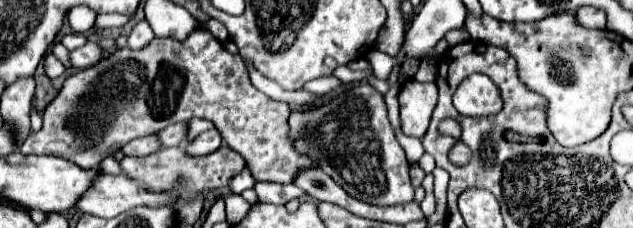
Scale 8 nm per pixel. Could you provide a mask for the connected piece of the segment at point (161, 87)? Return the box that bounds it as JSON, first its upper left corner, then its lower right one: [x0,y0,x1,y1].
[21,27,315,183]

